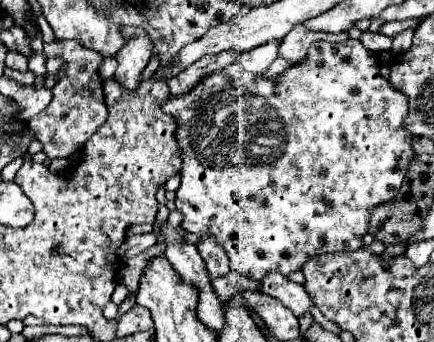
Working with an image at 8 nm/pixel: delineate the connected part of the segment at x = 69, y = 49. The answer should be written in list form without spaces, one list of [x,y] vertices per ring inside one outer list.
[[[73,40],[45,44],[45,54],[47,58],[61,56],[67,62],[67,72],[57,82],[57,86],[51,89],[53,99],[49,106],[29,120],[29,129],[33,132],[34,139],[43,144],[43,152],[49,158],[67,158],[69,154],[79,150],[107,118],[105,96],[101,90],[103,80],[99,78],[103,56],[93,50],[85,50],[79,42]]]

